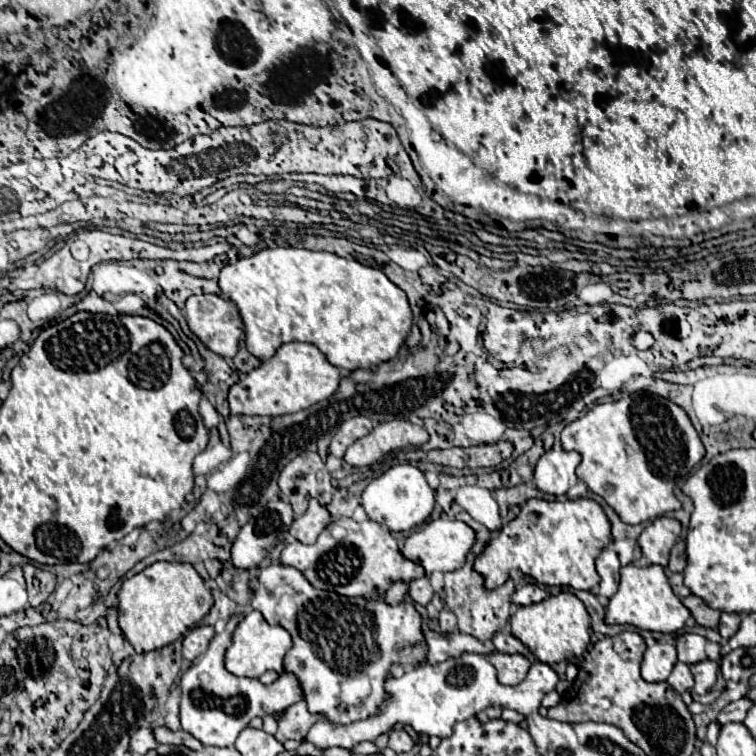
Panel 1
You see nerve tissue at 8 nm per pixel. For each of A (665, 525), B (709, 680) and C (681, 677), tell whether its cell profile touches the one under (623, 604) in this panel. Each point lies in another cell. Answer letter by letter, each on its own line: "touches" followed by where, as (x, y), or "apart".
A: touches (657, 565)
B: apart
C: apart

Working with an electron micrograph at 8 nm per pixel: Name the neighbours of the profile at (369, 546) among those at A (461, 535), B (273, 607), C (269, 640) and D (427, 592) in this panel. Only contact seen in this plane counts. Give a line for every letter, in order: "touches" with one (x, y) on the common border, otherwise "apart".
A: touches (411, 560)
B: touches (325, 589)
C: apart
D: touches (417, 578)

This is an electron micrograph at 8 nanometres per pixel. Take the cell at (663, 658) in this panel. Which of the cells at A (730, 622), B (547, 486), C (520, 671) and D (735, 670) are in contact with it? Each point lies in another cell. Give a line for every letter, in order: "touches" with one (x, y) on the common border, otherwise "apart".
A: apart
B: apart
C: apart
D: apart

